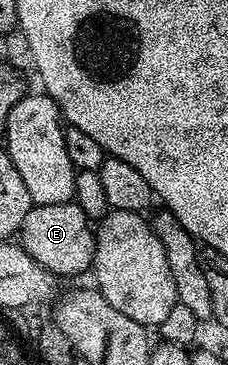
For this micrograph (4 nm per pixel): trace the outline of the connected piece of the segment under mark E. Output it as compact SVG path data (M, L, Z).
M74 201L37 205L25 215L17 234L18 244L38 265L54 273L56 278L79 277L94 263L95 232L90 217Z

